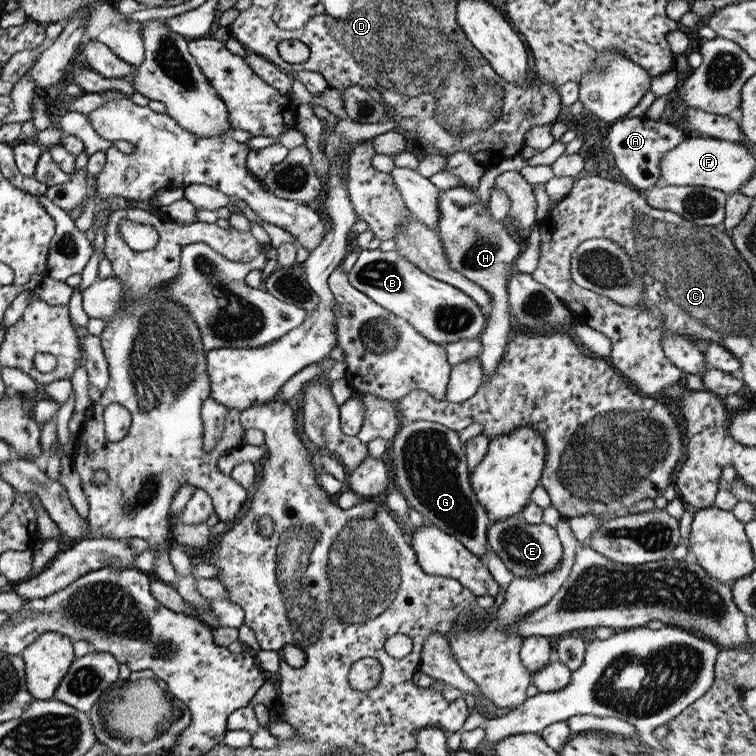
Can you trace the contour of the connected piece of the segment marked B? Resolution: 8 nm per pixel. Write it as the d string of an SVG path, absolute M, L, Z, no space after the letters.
M395 248L390 251L361 249L346 276L347 282L355 290L391 314L403 318L423 338L436 345L475 339L485 327L487 316L482 314L481 308L467 294L425 274Z

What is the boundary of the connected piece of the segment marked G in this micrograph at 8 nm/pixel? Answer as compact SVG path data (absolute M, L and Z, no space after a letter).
M428 421L400 423L400 428L393 440L389 442L388 453L391 457L392 466L395 470L395 482L399 491L408 503L408 506L419 512L431 526L435 526L457 539L484 564L484 555L488 545L485 538L489 518L485 514L479 502L474 498L469 487L469 470L466 469L466 459L463 448L459 445L457 432L442 426L441 424Z

